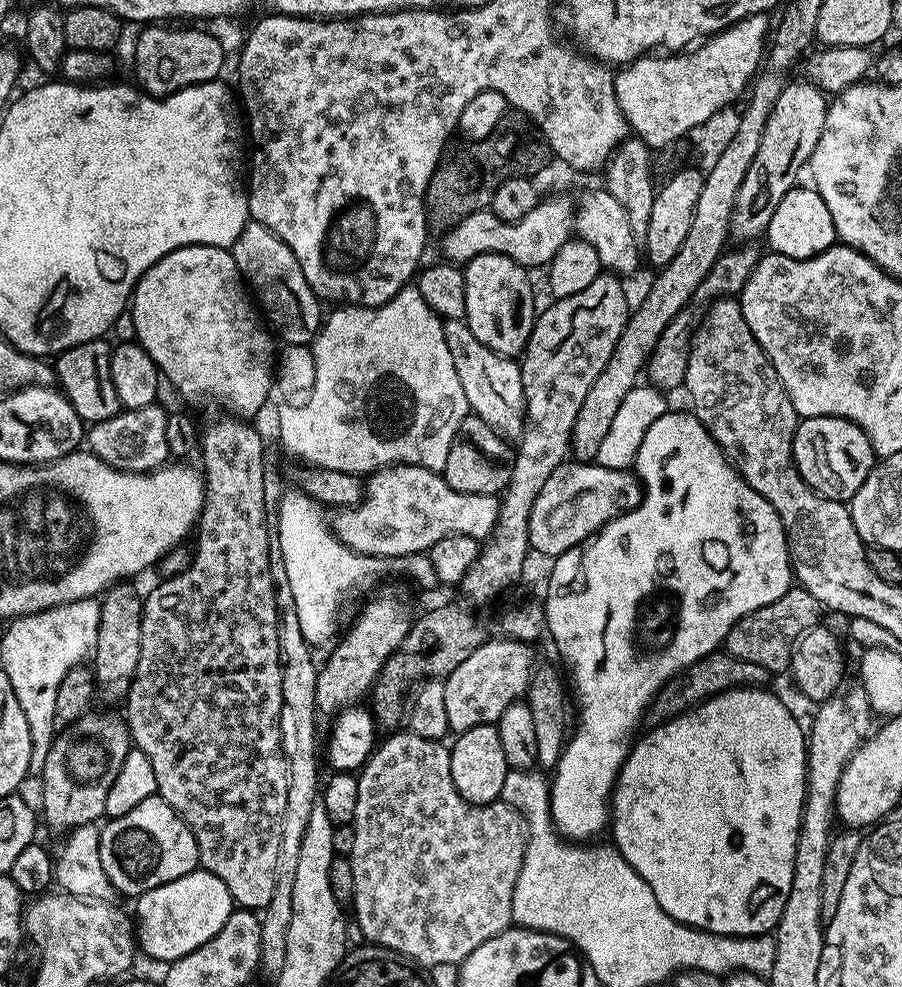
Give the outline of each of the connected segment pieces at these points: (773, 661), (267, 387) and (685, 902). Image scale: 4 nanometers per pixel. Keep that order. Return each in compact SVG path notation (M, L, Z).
M793 586L788 589L778 602L770 602L770 606L762 606L746 618L742 618L730 630L723 642L723 647L734 658L742 662L755 662L770 674L787 673L792 666L792 655L799 642L811 628L821 623L822 605L806 589Z
M187 244L184 248L166 254L154 266L150 266L150 270L146 270L146 274L136 284L136 290L130 301L130 315L136 331L135 339L146 350L146 354L150 354L150 358L160 369L163 379L167 383L169 380L180 391L182 399L189 400L192 404L200 404L203 400L209 400L212 404L221 404L225 413L237 418L252 418L252 415L267 402L268 395L274 392L274 365L278 359L278 352L275 347L272 349L273 333L266 327L265 321L261 319L258 312L256 317L255 311L257 312L257 309L250 299L246 281L240 275L231 251L228 248L215 248L209 244Z
M767 687L732 688L728 692L711 696L703 704L698 704L690 711L683 712L678 718L668 720L665 724L649 727L647 729L649 732L644 737L641 735L633 743L631 750L628 751L628 756L624 759L624 764L620 768L620 773L616 779L616 786L612 789L610 801L611 843L626 858L626 862L630 862L630 866L634 866L634 870L650 886L650 890L654 890L654 898L658 898L658 906L662 906L662 910L666 910L666 914L670 914L670 918L688 924L692 928L701 928L704 932L713 932L723 936L767 936L775 929L776 923L782 918L782 910L786 910L786 898L790 898L790 886L794 882L794 856L798 850L798 834L800 833L800 823L804 813L804 796L808 792L808 746L805 729L800 729L800 724L792 717L791 710L774 693L768 691Z

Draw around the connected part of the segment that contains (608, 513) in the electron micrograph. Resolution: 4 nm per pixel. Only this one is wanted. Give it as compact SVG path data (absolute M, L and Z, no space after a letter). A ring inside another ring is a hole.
M565 462L546 478L534 510L530 510L528 543L533 553L541 552L547 558L561 556L566 550L595 536L616 516L633 512L644 496L640 477L635 471L610 470L595 462Z

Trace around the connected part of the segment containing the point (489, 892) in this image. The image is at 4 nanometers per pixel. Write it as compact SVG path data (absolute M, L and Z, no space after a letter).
M396 730L389 736L392 737L373 751L368 758L368 763L358 772L358 810L354 821L354 850L350 857L352 868L356 871L356 881L352 884L352 892L356 895L355 927L364 935L365 941L379 944L381 948L401 952L421 966L434 964L459 966L464 963L467 956L474 954L474 950L478 950L478 946L482 946L482 942L490 942L490 938L501 936L513 923L514 886L522 870L526 839L524 817L510 805L501 802L490 804L466 802L466 798L458 794L454 786L454 778L450 778L450 748L447 743L422 738L407 730Z

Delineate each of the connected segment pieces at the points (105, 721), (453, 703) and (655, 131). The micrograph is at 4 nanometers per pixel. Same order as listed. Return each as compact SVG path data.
M89 710L82 718L78 718L74 723L67 725L63 729L64 732L53 739L50 750L46 754L46 762L42 769L42 775L44 775L44 816L42 812L42 820L49 824L52 828L64 828L63 830L71 830L82 826L83 824L97 823L104 816L104 807L106 806L106 794L110 794L110 786L114 786L114 778L118 778L118 770L122 770L122 761L126 759L130 747L130 737L128 734L128 725L123 719L120 720L115 716L115 711L104 710L108 712L96 712L97 710Z
M492 638L485 639L484 644L478 646L478 650L474 650L474 654L470 654L470 658L466 658L466 662L462 662L462 666L458 666L444 680L444 689L446 690L446 722L453 733L459 734L466 730L474 730L474 726L482 726L483 724L495 724L496 721L502 718L502 710L506 710L506 706L510 706L515 700L521 699L528 691L528 684L532 680L534 665L537 663L536 656L532 653L532 651L534 651L533 645L523 644L517 640L509 640L507 638L495 639L496 640L492 640Z
M766 14L751 15L750 18L739 20L705 39L689 52L649 54L623 67L615 75L615 97L618 98L619 108L623 111L631 131L646 142L649 148L659 150L680 137L683 139L696 125L708 120L718 109L735 103L735 99L745 93L761 67L766 52L766 37L770 32L768 19Z

